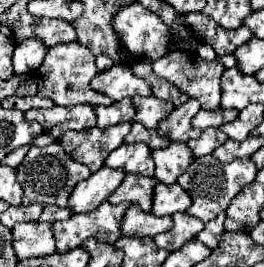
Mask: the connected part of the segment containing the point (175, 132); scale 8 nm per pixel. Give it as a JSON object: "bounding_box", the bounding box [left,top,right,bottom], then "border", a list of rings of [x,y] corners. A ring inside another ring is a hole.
{"bounding_box":[157,98,199,142],"border":[[[189,98],[183,106],[175,108],[163,122],[159,122],[157,132],[169,138],[169,142],[189,142],[191,138],[199,138],[199,130],[191,126],[191,118],[199,112],[199,102]]]}

